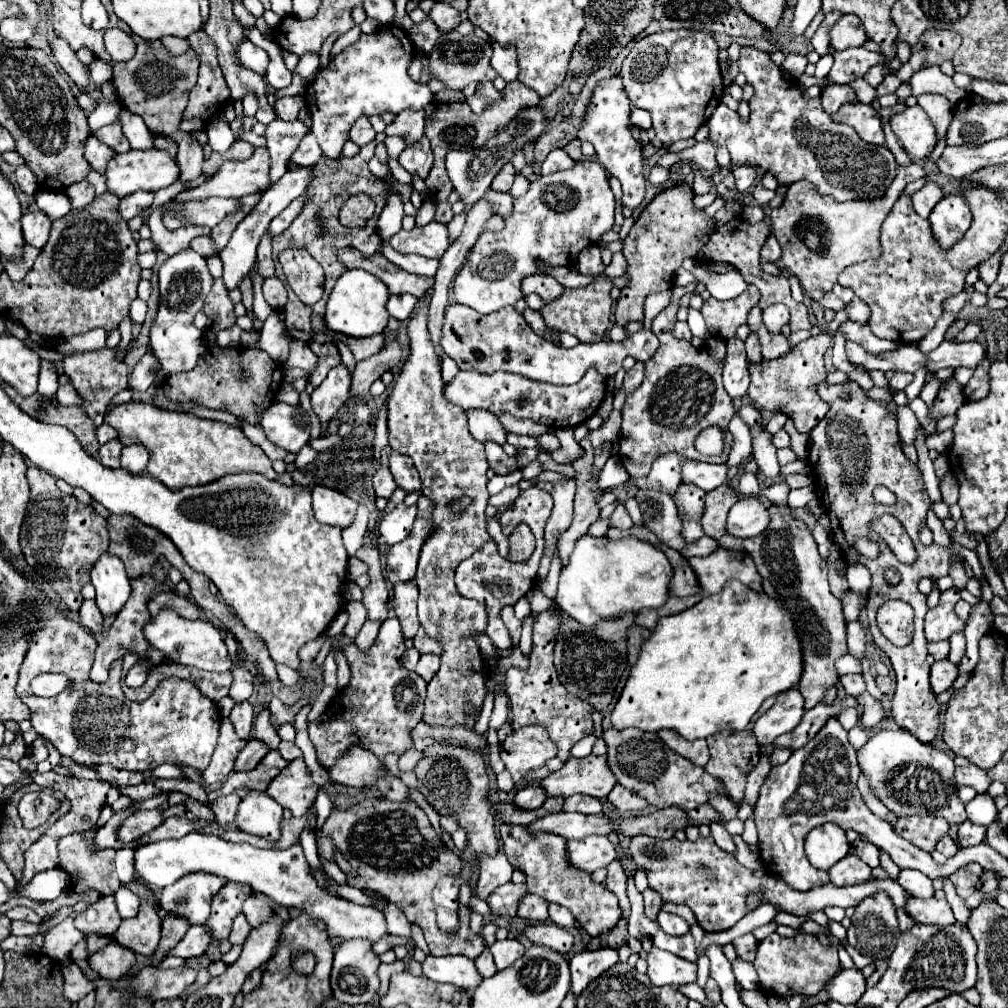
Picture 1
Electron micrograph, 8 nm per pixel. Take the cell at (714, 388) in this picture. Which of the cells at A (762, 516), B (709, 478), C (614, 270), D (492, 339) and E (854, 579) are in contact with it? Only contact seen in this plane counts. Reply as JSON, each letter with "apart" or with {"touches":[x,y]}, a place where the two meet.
{"A":"apart","B":{"touches":[697,460]},"C":"apart","D":{"touches":[658,346]},"E":"apart"}

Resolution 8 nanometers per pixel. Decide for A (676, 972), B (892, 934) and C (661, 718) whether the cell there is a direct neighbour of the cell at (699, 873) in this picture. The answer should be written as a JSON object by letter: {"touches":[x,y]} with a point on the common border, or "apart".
{"A":"apart","B":{"touches":[877,891]},"C":"apart"}

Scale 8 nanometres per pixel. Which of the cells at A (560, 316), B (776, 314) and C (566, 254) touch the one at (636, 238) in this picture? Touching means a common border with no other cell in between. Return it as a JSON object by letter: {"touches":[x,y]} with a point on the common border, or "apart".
{"A":{"touches":[612,311]},"B":{"touches":[781,303]},"C":"apart"}

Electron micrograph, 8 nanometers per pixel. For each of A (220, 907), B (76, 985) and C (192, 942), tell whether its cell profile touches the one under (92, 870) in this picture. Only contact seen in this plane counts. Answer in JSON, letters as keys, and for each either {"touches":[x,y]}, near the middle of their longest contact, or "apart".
{"A":"apart","B":"apart","C":"apart"}

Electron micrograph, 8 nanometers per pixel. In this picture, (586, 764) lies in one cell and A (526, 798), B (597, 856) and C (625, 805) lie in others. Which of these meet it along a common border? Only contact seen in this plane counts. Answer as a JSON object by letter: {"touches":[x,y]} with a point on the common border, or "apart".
{"A":{"touches":[543,788]},"B":"apart","C":{"touches":[611,791]}}

